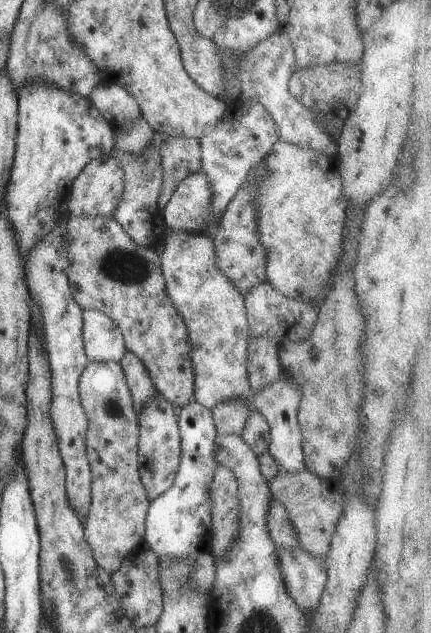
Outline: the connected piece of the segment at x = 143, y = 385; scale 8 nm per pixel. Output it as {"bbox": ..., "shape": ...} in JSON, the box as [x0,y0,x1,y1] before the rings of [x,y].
{"bbox":[118,351,159,415],"shape":[[[130,351],[124,352],[118,363],[126,377],[126,384],[128,385],[128,390],[130,390],[134,412],[138,415],[140,410],[142,410],[142,406],[152,396],[156,396],[159,393],[155,389],[152,378],[150,378],[150,374],[148,374],[142,362]]]}

